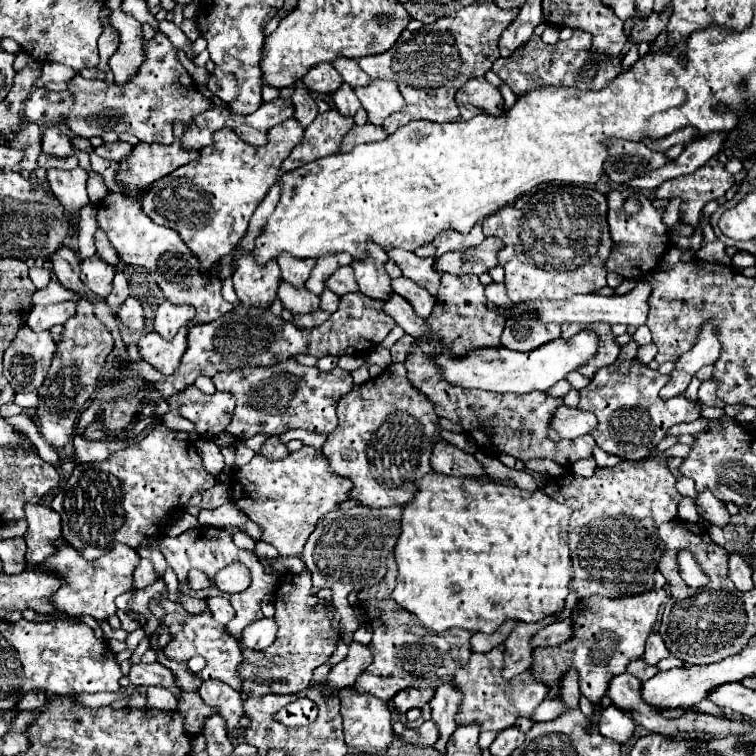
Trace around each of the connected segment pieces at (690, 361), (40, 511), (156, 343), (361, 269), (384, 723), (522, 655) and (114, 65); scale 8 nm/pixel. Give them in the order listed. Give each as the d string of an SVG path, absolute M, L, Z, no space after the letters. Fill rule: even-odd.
M706 320L698 330L696 344L678 358L674 372L670 374L672 380L660 390L660 396L666 400L676 394L682 394L688 388L692 376L702 366L714 364L718 360L720 350L722 350L722 344L718 340L718 326L714 324L714 320Z
M26 504L28 530L24 534L28 564L38 564L54 554L54 542L60 538L60 516L44 504Z
M180 328L180 332L172 340L162 340L158 332L148 332L138 340L138 350L146 362L158 368L164 376L178 370L178 364L186 352L186 336L188 328Z
M370 240L370 256L366 256L366 260L354 260L350 264L354 268L354 276L362 294L376 300L384 300L392 292L390 278L384 272L386 260L388 260L386 252L378 248L378 244L372 244Z
M354 686L338 690L340 702L342 702L342 718L344 718L344 736L348 748L356 754L376 754L390 746L392 742L392 718L390 708L384 700L378 700L370 694L356 692Z
M570 592L570 596L566 598L566 608L554 616L546 616L546 620L540 620L538 624L522 624L522 622L516 622L516 628L514 632L508 636L508 640L504 642L506 646L506 666L504 666L504 672L502 676L506 680L514 678L516 674L524 672L530 664L532 664L532 646L528 644L528 640L544 626L552 624L554 620L566 620L570 618L570 608L576 606L576 596L574 592Z
M114 10L110 16L112 28L120 34L120 46L110 58L110 70L114 72L114 80L122 84L134 76L144 60L142 24L132 14L124 14L122 10Z

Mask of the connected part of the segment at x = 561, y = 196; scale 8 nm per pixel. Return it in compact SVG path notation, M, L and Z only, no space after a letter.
M550 184L534 192L522 210L506 206L494 216L488 216L482 223L486 237L495 236L504 242L504 248L498 252L498 262L506 272L506 294L518 304L532 298L550 298L564 300L574 294L588 294L606 286L604 262L612 250L612 238L608 230L608 200L598 190L580 184Z

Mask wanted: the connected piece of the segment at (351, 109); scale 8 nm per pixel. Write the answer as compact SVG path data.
M342 84L342 86L338 88L338 92L332 94L332 100L334 100L338 112L344 114L344 116L354 116L356 110L360 108L360 100L356 98L354 90L352 90L348 84Z

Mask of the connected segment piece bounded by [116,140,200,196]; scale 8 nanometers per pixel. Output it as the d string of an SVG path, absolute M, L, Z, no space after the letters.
M178 140L170 146L162 144L138 144L134 150L126 156L124 162L120 162L120 170L116 180L124 182L128 186L128 194L136 196L142 188L152 186L162 176L174 172L182 164L188 164L192 160L198 160L200 152L186 150Z

